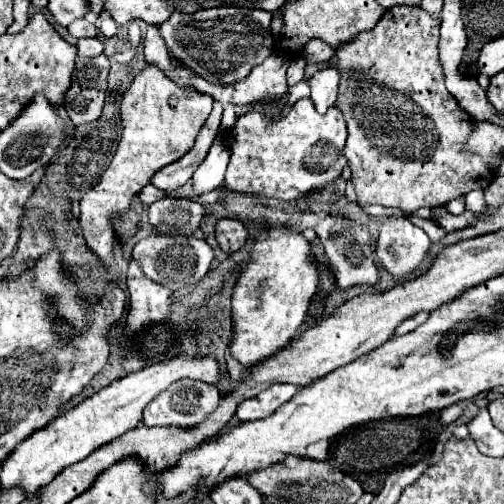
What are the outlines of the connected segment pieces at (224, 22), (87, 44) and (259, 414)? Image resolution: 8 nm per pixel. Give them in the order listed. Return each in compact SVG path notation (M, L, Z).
M211 7L199 9L193 15L175 11L159 25L161 37L175 59L213 85L231 85L245 79L253 67L263 63L273 53L271 13L247 7Z
M93 37L93 39L79 39L77 41L77 53L81 57L97 57L97 55L103 53L103 43L97 37Z
M275 383L271 387L267 387L265 391L257 393L251 399L245 399L239 407L237 407L237 417L239 421L255 421L255 419L263 419L267 415L271 415L277 407L281 407L283 401L289 401L299 389L295 389L293 385L283 385L283 383Z

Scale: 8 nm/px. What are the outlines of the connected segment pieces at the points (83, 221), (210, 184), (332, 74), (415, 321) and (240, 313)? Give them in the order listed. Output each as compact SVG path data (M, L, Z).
M157 67L143 69L125 91L121 101L123 137L117 153L107 171L101 175L101 181L81 197L79 213L79 227L83 229L87 247L105 267L111 267L113 263L113 221L121 219L129 211L133 197L151 183L151 177L159 169L175 163L193 147L199 129L211 113L211 105L213 99L209 95L201 95L189 87L177 87Z
M227 105L225 111L223 111L219 135L213 141L213 145L209 149L209 155L205 157L205 161L199 165L199 169L193 175L193 189L199 195L201 193L207 193L211 189L217 189L223 183L225 169L227 169L227 163L229 163L229 157L231 157L231 149L225 143L229 139L231 129L235 127L235 121L237 121L235 107L233 105Z
M325 67L317 71L311 79L311 101L315 109L323 115L327 113L329 107L335 105L337 101L337 87L339 87L339 69L335 67Z
M417 313L417 315L413 315L413 317L407 317L405 321L401 321L401 325L395 329L395 333L397 333L397 335L409 333L409 331L413 331L415 327L419 327L421 323L423 323L423 319L421 319L421 313Z
M227 191L221 197L225 211L243 223L253 223L253 247L251 259L241 271L231 297L231 317L235 337L231 343L231 355L243 365L253 367L279 347L285 347L299 331L307 309L309 299L317 287L317 255L313 245L301 235L295 233L289 225L289 217L279 211L263 205L255 195Z

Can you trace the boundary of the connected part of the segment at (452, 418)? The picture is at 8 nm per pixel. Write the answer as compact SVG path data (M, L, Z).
M451 405L451 407L447 407L447 409L441 413L441 421L443 421L445 425L449 425L449 423L455 423L461 415L463 415L463 409L461 409L459 405Z

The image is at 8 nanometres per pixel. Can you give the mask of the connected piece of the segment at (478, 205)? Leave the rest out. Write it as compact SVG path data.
M475 189L465 195L465 211L473 211L473 213L487 211L487 201L485 201L485 195L481 193L481 189Z

